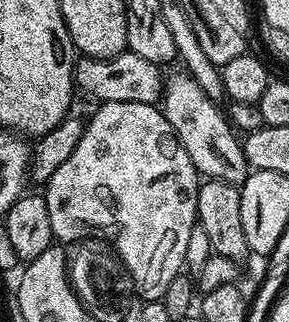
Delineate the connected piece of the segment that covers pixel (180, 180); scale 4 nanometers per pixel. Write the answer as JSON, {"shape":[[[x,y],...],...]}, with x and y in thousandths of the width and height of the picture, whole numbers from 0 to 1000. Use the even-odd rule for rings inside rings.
{"shape":[[[388,314],[384,320],[349,323],[329,351],[298,382],[298,401],[277,425],[277,450],[263,450],[263,466],[249,472],[249,488],[180,537],[173,559],[152,571],[152,615],[166,637],[166,674],[180,686],[180,724],[204,758],[263,755],[277,742],[304,742],[329,730],[349,736],[363,752],[391,767],[394,783],[422,804],[422,820],[450,851],[450,870],[464,876],[464,901],[474,904],[481,932],[533,929],[554,935],[595,885],[595,873],[612,854],[633,851],[640,786],[647,783],[651,742],[664,733],[664,711],[685,689],[685,587],[692,578],[692,547],[637,450],[609,425],[595,388],[567,363],[567,351],[536,323],[474,320],[471,314]]]}

